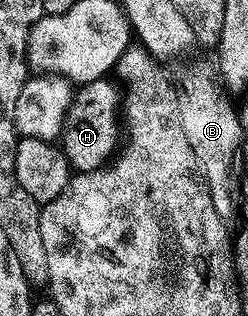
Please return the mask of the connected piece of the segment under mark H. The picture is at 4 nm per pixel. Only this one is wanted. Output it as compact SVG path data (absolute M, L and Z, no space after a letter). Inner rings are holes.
M98 78L94 82L83 82L74 90L74 99L70 102L60 131L60 149L70 161L71 171L87 174L98 170L111 159L119 145L120 126L116 121L115 83L111 82L106 78Z

